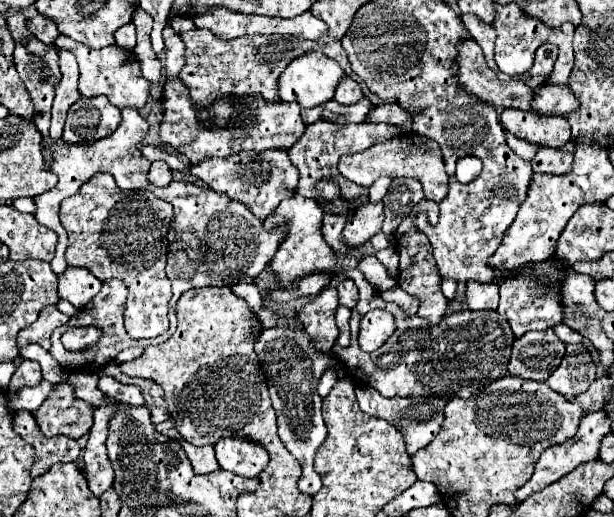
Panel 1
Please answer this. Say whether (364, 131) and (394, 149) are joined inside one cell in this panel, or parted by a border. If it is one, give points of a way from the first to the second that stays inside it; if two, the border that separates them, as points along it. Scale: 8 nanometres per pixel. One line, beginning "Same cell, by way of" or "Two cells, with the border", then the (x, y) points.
Two cells, with the border (367, 191), (342, 175), (340, 168), (342, 157), (367, 151), (369, 148), (384, 144), (386, 141), (395, 139), (402, 134)

